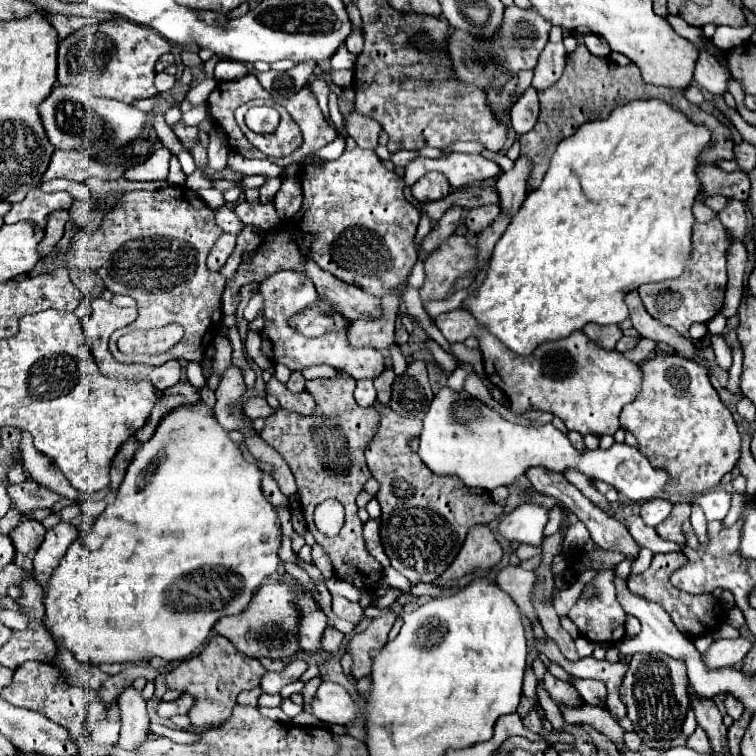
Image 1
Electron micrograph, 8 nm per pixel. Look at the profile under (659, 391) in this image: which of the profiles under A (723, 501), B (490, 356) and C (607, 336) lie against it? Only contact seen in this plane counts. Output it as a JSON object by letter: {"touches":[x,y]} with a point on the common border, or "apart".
{"A":{"touches":[708,490]},"B":{"touches":[634,397]},"C":"apart"}

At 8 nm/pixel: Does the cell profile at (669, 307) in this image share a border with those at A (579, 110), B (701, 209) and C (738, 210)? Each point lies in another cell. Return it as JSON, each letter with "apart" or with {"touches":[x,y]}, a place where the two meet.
{"A":"apart","B":{"touches":[706,221]},"C":{"touches":[721,223]}}

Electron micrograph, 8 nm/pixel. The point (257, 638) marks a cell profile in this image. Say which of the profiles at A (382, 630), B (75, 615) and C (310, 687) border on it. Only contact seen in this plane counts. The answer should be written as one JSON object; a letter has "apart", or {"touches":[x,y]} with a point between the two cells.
{"A":"apart","B":{"touches":[245,606]},"C":"apart"}

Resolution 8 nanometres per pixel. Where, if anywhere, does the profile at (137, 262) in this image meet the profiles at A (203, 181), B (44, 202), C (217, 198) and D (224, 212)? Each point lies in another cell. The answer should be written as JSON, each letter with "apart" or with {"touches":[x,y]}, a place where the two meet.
{"A":{"touches":[190,188]},"B":"apart","C":{"touches":[204,201]},"D":{"touches":[215,221]}}

